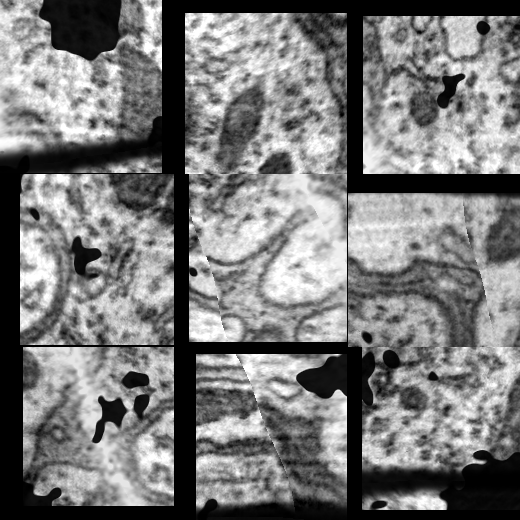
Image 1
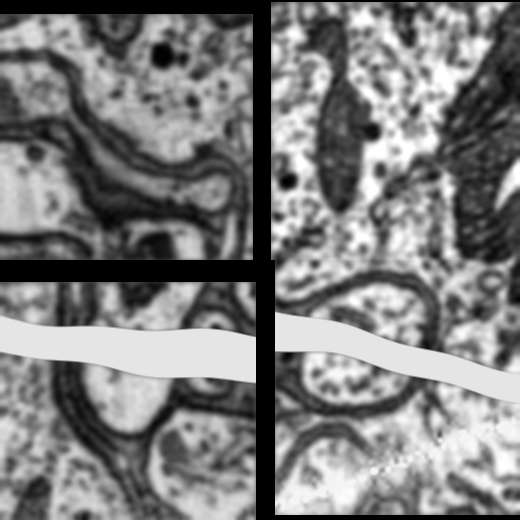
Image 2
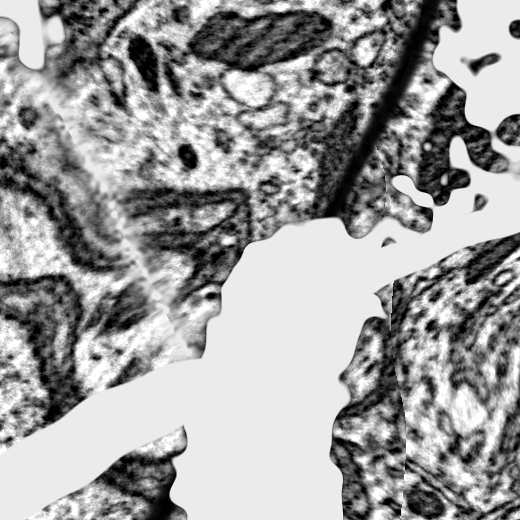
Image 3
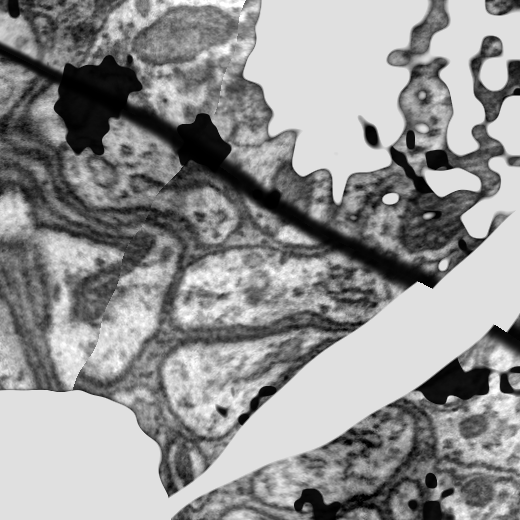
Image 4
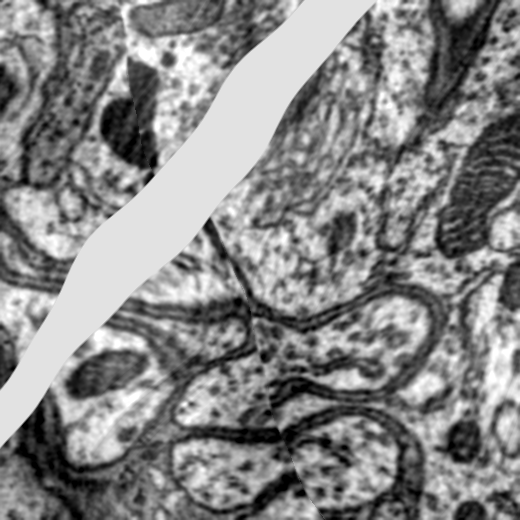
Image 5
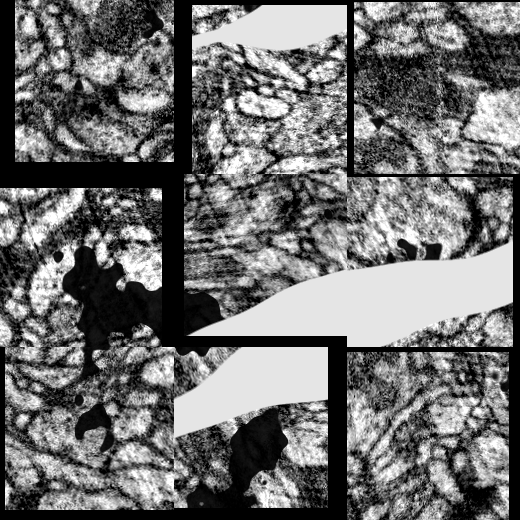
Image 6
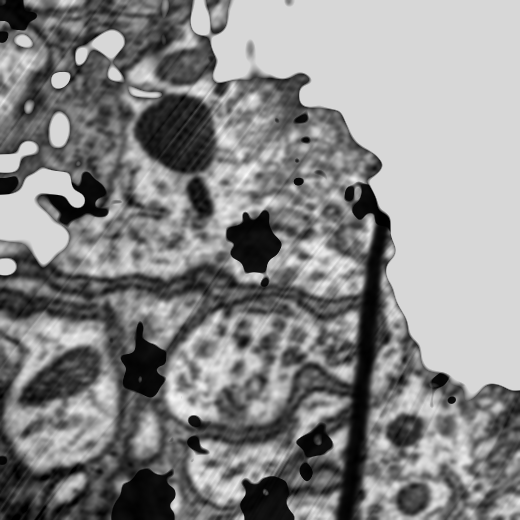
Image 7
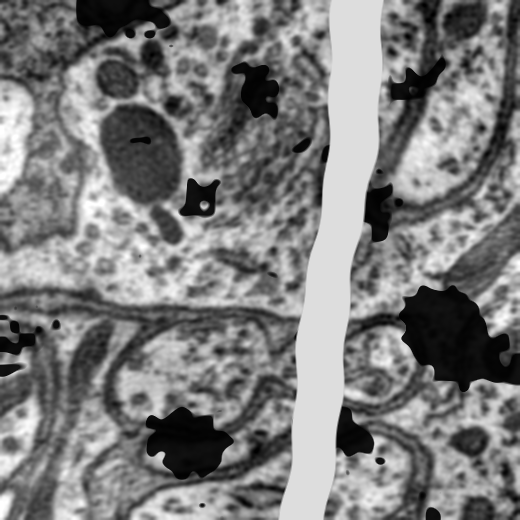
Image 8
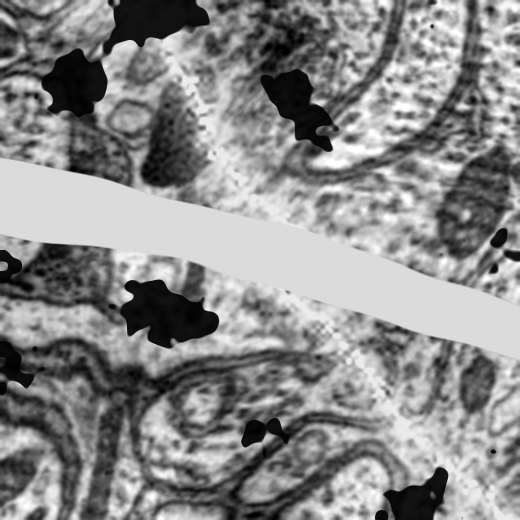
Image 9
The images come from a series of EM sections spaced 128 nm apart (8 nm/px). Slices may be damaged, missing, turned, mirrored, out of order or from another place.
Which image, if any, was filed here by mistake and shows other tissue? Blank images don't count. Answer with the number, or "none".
6

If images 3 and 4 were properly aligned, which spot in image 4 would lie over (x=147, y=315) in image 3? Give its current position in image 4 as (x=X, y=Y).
(x=149, y=255)

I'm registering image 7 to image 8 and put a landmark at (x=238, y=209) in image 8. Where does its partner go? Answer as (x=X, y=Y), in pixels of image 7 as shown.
(x=273, y=197)

